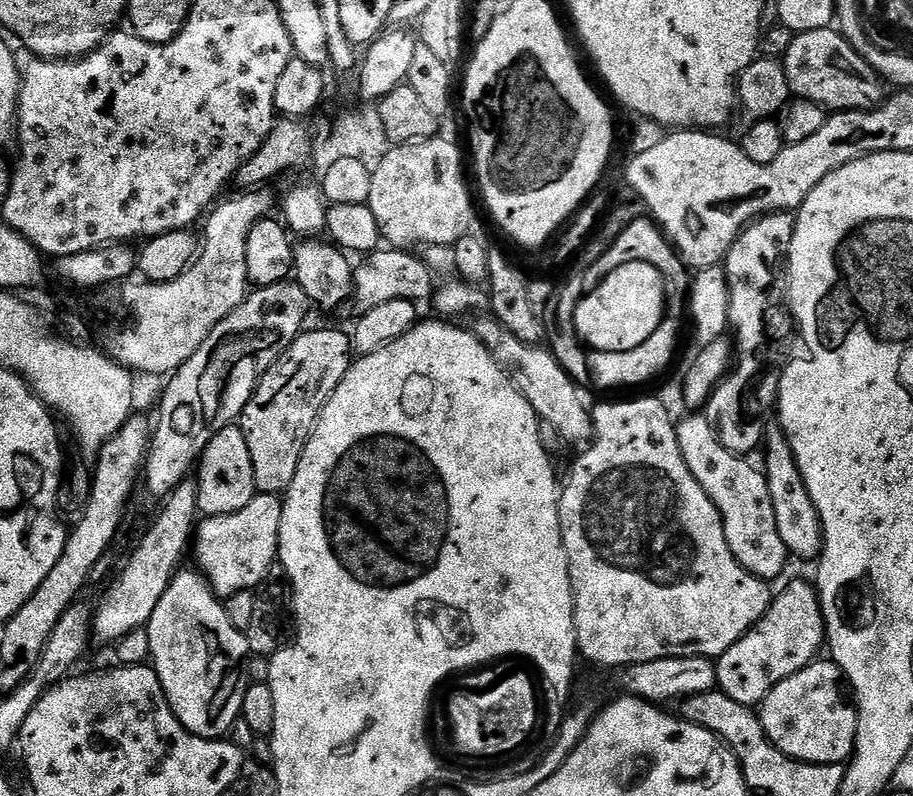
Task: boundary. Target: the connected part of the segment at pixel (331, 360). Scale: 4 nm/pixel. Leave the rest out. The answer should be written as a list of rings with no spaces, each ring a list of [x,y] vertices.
[[[316,328],[300,333],[298,339],[284,351],[278,362],[265,376],[260,377],[256,392],[246,402],[246,410],[240,415],[238,426],[244,432],[246,446],[250,446],[250,462],[254,462],[254,482],[257,493],[265,496],[280,496],[287,493],[294,474],[298,474],[298,462],[306,442],[312,437],[316,428],[316,419],[326,406],[326,402],[338,390],[338,382],[346,378],[354,359],[351,335],[336,328]]]

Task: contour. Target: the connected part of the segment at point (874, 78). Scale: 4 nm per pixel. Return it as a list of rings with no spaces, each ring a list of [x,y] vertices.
[[[835,27],[810,28],[795,33],[782,63],[792,96],[814,102],[829,113],[870,110],[886,99],[885,85],[876,71]]]

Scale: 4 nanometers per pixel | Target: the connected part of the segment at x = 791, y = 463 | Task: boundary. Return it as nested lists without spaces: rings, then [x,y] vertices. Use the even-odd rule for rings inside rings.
[[[779,426],[769,427],[766,432],[766,449],[768,448],[768,468],[766,475],[770,494],[774,502],[774,518],[778,518],[778,535],[786,542],[789,553],[800,560],[815,561],[824,551],[824,531],[818,510],[810,502],[806,482],[798,470],[794,450],[784,436],[784,429]]]

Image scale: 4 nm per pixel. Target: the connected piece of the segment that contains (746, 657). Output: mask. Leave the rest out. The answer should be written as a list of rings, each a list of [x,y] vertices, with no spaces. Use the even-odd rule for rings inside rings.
[[[796,580],[789,588],[777,591],[763,619],[715,661],[719,691],[734,698],[734,702],[759,706],[778,682],[790,678],[790,674],[798,674],[798,670],[813,663],[821,655],[825,644],[820,594],[811,583],[803,584]]]

